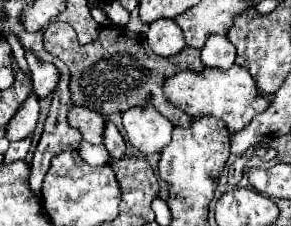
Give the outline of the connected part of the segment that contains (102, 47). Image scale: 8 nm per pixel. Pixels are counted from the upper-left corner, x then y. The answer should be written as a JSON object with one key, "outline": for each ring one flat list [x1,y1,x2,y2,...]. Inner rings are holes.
{"outline":[[51,23,45,29,45,49,63,59,71,71,71,97,77,107,93,109,101,115,123,113,133,105,143,107,149,99,151,103,177,127,189,127,193,117,185,111,173,107,173,103,163,93,163,83,173,73,191,71,201,73,205,69,199,49,183,49,173,57,155,55,149,49,143,49,143,39,137,33,131,33,121,27,103,27,99,39,89,45,79,45,77,33,69,23]]}

